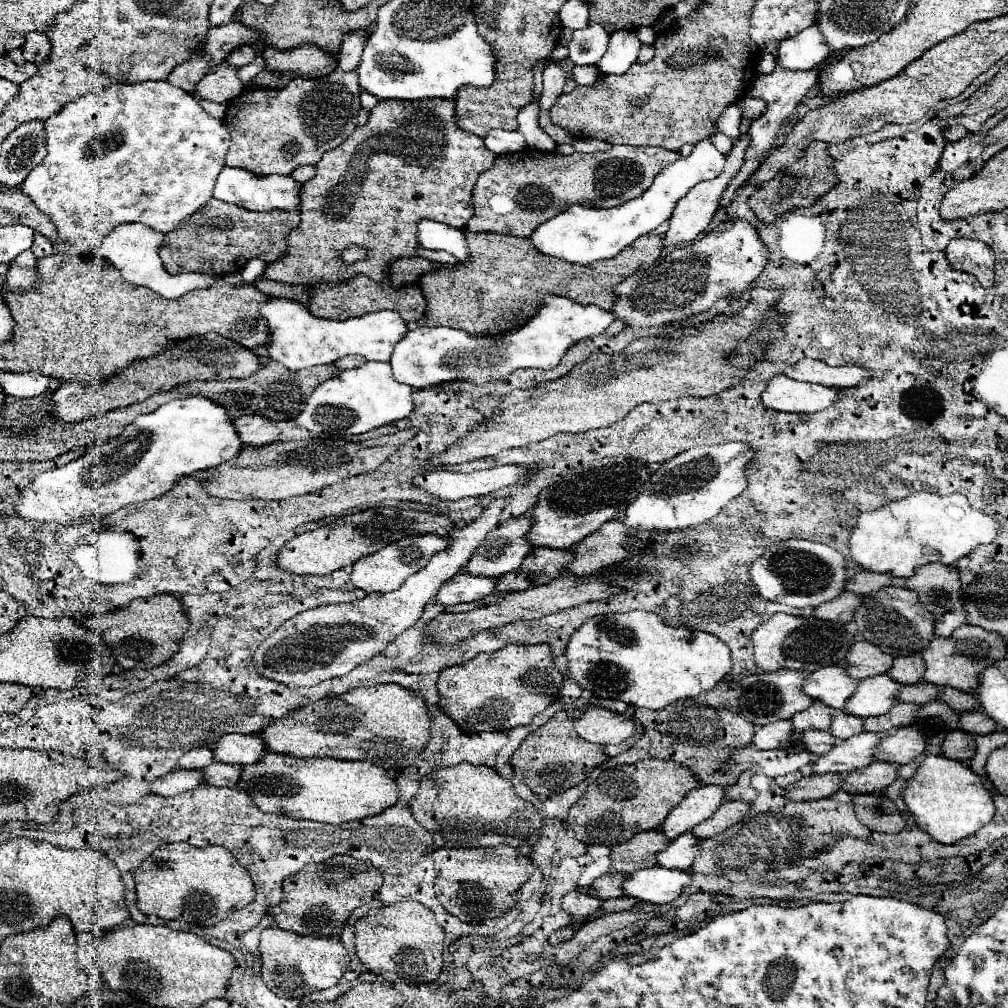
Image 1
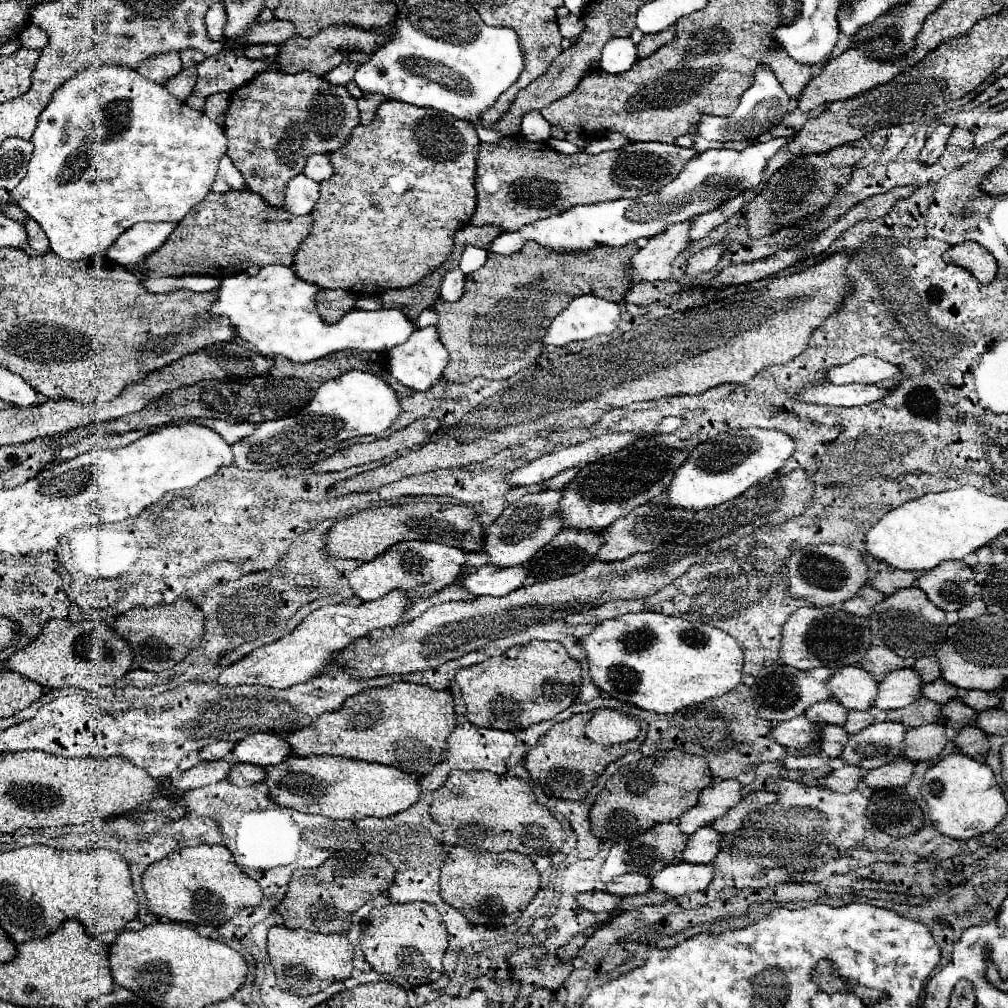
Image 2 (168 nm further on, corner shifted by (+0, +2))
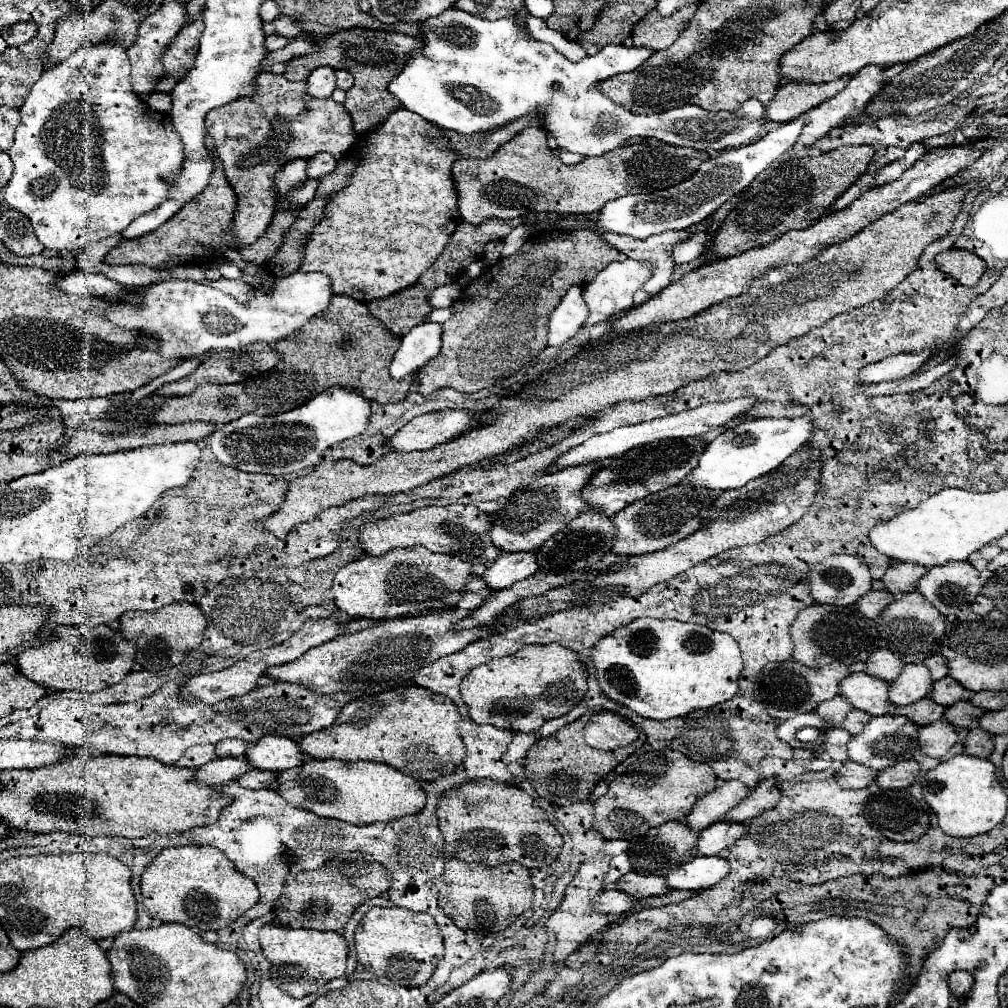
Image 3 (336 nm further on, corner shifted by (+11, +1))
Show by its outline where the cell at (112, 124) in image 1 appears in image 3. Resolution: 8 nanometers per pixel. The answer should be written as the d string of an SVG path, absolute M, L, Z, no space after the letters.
M106 39L96 45L88 43L88 45L82 45L78 51L74 51L62 63L54 65L52 69L46 69L42 73L42 77L34 83L24 105L20 107L22 119L20 119L20 125L16 127L14 145L8 149L8 155L14 163L14 175L12 175L10 183L4 187L4 199L12 209L22 211L32 221L38 241L52 251L62 251L62 255L64 255L72 249L84 247L88 241L100 241L100 239L112 237L116 233L122 233L136 217L140 217L142 213L148 213L150 209L158 207L166 199L166 193L168 193L166 179L176 177L178 169L182 169L182 141L180 141L178 133L174 133L174 125L170 121L166 121L162 113L154 113L142 99L138 99L138 95L130 87L128 77L130 77L130 61L128 61L124 47L116 47L114 39L112 41Z

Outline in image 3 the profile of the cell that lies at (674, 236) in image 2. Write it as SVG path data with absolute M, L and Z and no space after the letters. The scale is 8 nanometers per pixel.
M622 261L622 263L610 263L604 271L600 271L596 275L596 279L592 283L588 283L582 291L582 297L590 309L588 319L584 321L584 325L596 325L602 321L608 321L608 317L618 315L626 309L632 307L632 297L634 293L644 285L644 281L650 277L650 265L642 265L640 261Z

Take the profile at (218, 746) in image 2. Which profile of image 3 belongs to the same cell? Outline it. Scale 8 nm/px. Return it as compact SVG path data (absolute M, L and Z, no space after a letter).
M226 739L216 745L216 753L220 757L244 757L248 749L250 749L250 743L242 739Z

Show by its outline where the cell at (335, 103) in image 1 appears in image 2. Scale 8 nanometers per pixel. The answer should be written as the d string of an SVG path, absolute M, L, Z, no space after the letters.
M275 68L261 72L249 84L237 88L231 94L231 104L225 116L225 134L229 140L227 156L245 176L249 190L259 194L271 206L283 206L287 182L301 174L305 160L311 154L327 154L335 152L349 142L351 130L359 124L359 108L357 100L349 94L345 86L327 84L325 78L303 71L297 74L285 74Z

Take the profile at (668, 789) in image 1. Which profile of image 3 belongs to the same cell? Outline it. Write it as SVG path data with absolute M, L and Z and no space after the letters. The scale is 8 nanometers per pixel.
M674 749L646 753L630 765L630 771L618 775L610 783L608 793L594 803L594 829L598 829L606 839L632 839L666 821L684 821L694 803L716 785L718 777L708 763L692 761Z

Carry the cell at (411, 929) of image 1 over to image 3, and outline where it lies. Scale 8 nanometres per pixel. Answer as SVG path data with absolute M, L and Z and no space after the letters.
M374 907L362 917L356 929L356 957L364 965L364 969L380 977L388 977L396 985L420 987L428 981L428 973L434 973L436 957L444 957L444 945L440 941L440 929L430 915L412 913L410 909L402 907Z

